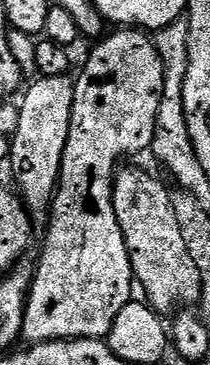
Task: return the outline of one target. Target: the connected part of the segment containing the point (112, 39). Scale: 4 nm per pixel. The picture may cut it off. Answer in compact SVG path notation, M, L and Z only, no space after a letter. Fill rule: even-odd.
M114 29L97 40L86 59L86 68L74 79L72 125L68 125L68 145L58 178L58 189L48 216L50 228L42 243L38 268L32 271L30 294L24 300L26 312L22 322L23 340L27 344L51 343L57 339L105 340L112 321L124 305L132 302L136 280L124 233L116 221L114 176L129 155L149 152L154 145L156 117L164 97L164 65L153 38L142 29Z

